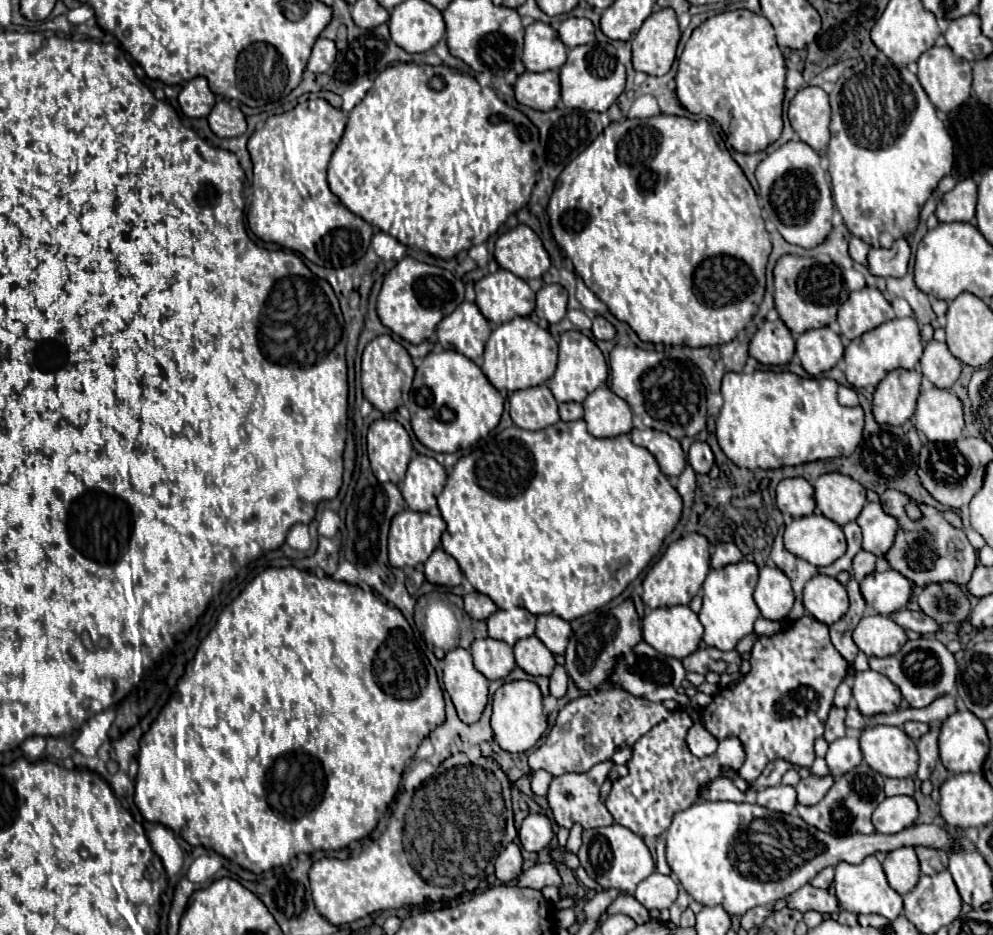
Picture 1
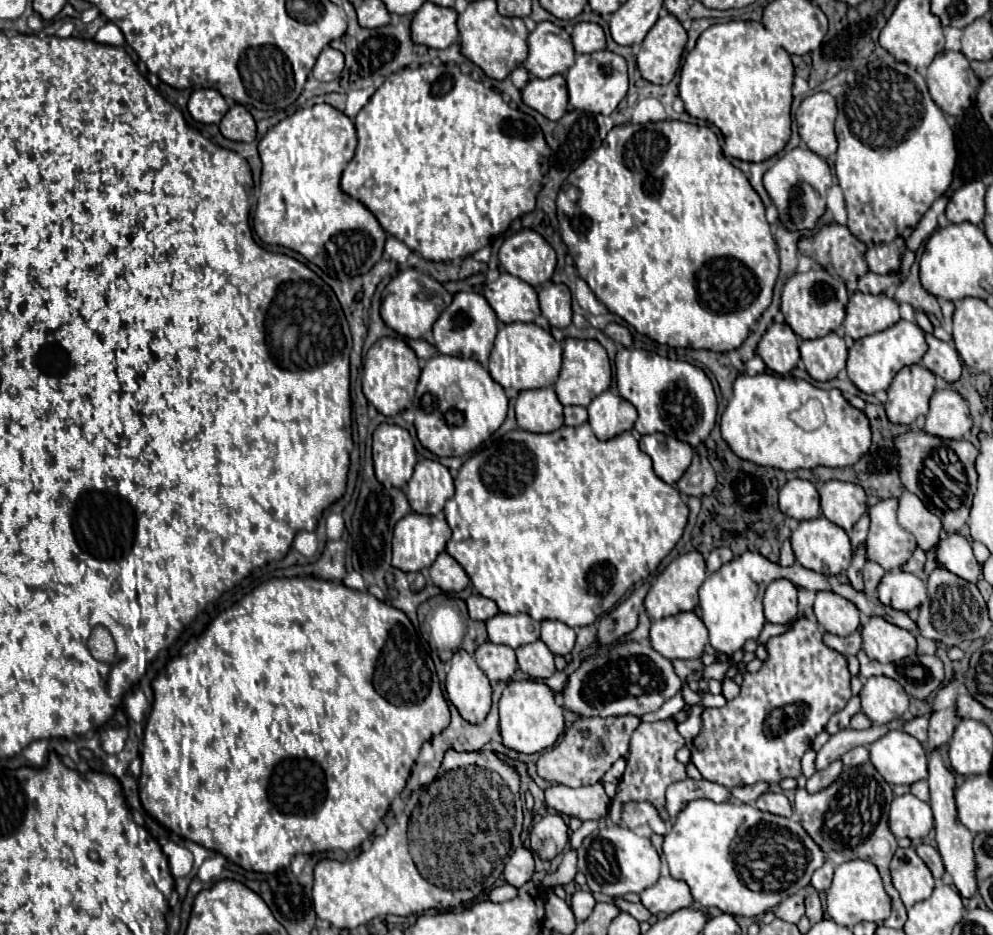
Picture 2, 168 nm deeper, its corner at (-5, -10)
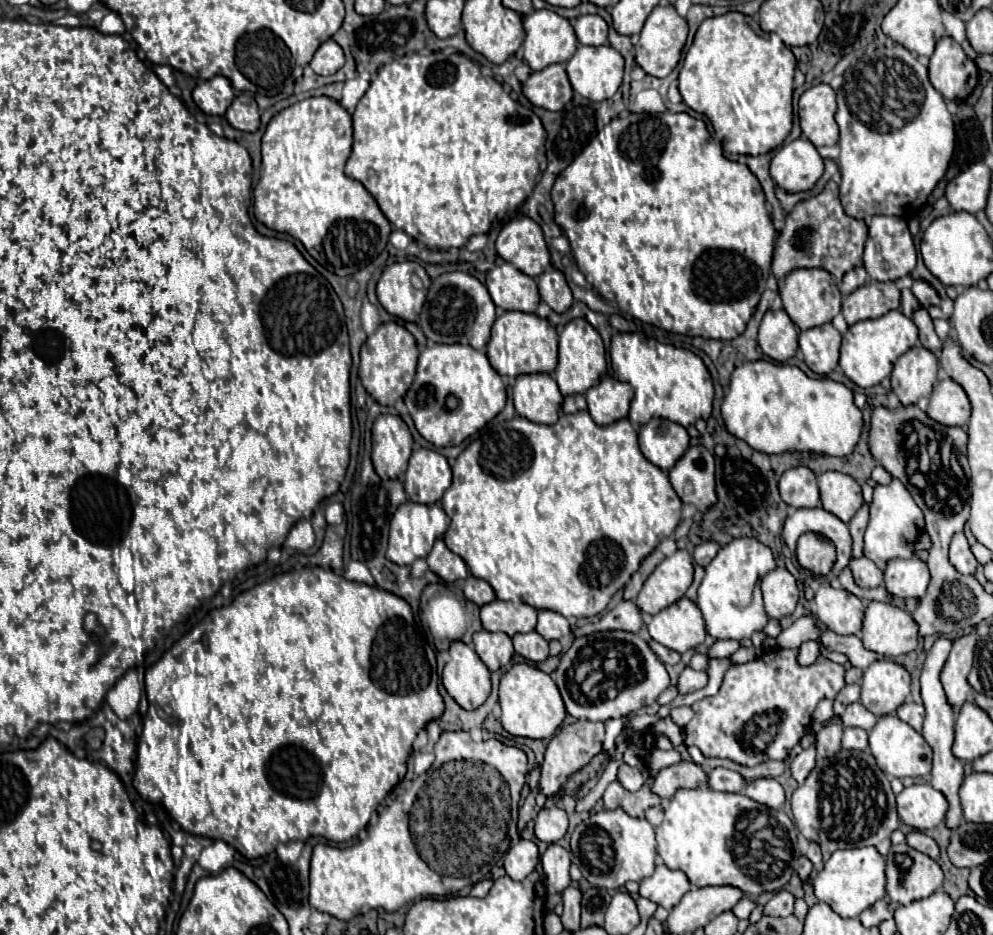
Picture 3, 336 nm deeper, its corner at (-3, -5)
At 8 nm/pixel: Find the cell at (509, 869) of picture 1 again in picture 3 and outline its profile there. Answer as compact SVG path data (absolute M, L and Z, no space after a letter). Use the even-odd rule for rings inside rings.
M523 838L515 842L503 858L505 872L513 880L525 880L535 870L537 862L539 862L539 852L535 842L529 842Z

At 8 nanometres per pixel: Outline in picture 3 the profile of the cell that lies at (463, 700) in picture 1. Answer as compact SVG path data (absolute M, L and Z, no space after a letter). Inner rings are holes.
M453 642L449 654L451 660L445 664L441 676L445 690L461 708L479 708L491 692L491 672L481 662L477 652L463 642Z

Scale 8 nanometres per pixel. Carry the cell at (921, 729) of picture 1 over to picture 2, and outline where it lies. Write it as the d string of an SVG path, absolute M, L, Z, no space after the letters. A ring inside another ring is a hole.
M907 715L903 731L913 735L915 739L919 739L919 743L925 745L927 743L927 725L929 725L929 719L925 715Z

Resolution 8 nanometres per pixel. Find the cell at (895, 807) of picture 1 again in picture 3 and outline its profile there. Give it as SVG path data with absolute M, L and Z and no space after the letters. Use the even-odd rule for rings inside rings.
M915 784L897 794L899 820L915 830L931 830L943 822L947 812L945 796L931 784Z

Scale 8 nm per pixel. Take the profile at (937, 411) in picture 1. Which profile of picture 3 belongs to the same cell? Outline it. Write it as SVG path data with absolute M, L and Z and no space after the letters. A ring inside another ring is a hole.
M951 378L935 384L929 398L927 416L943 426L965 426L971 416L971 406L965 390Z

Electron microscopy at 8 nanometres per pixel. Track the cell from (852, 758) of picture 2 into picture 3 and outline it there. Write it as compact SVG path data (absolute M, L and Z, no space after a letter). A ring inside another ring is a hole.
M845 728L843 748L847 750L867 750L867 732L861 728Z

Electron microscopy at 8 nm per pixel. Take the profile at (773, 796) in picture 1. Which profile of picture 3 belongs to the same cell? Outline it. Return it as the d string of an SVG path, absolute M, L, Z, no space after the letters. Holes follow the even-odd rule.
M775 778L753 780L747 784L743 794L759 804L765 804L767 808L783 808L785 804L785 790Z

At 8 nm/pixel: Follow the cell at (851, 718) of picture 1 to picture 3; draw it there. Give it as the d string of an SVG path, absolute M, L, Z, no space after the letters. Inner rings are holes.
M855 702L855 704L849 704L845 714L841 716L841 722L845 726L857 726L857 728L863 728L863 730L871 730L877 722L877 718L861 704L861 702Z

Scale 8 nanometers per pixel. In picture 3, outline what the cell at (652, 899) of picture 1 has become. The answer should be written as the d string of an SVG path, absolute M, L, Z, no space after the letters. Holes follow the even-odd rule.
M659 864L653 876L639 882L639 894L667 910L671 910L689 890L691 882L687 876L679 870L669 870L665 864Z

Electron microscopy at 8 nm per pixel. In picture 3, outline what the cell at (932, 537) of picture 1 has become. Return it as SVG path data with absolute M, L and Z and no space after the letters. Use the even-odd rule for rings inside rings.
M957 532L949 546L949 560L961 574L973 574L975 572L975 556L969 550L969 542L963 532Z

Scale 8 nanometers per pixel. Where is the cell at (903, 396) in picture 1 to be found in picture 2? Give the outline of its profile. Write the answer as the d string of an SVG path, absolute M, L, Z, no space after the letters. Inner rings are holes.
M919 363L901 369L887 389L889 401L885 403L885 411L887 411L889 421L901 423L901 425L911 425L919 415L927 415L929 399L931 399L933 391L935 391L935 375L929 369L925 369Z

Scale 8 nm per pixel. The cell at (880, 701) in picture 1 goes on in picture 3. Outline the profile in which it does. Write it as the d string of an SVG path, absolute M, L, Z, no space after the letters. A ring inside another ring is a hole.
M877 660L863 674L861 704L875 716L885 716L897 710L909 692L909 672L891 660Z

